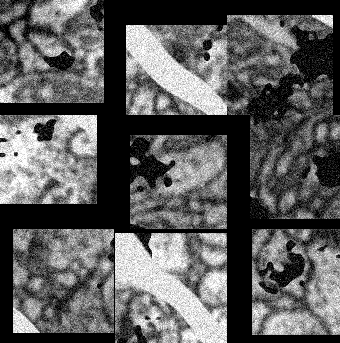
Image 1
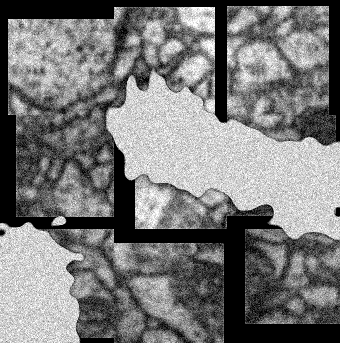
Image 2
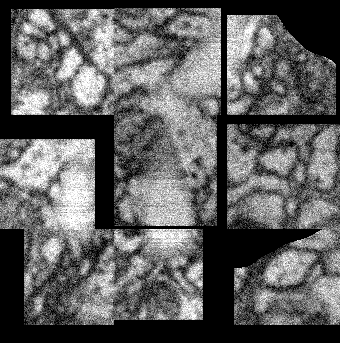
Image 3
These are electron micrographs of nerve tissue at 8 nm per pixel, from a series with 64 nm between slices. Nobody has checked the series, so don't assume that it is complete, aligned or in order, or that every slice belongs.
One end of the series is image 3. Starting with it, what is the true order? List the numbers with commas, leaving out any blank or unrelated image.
3, 2, 1

